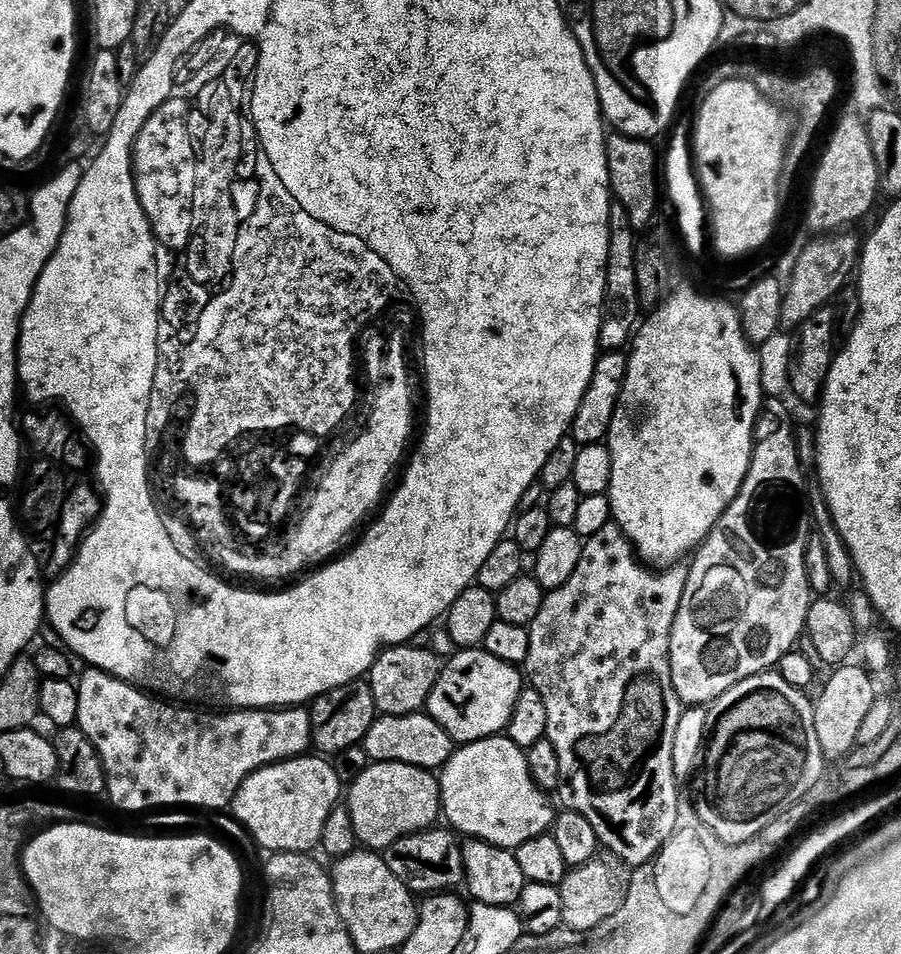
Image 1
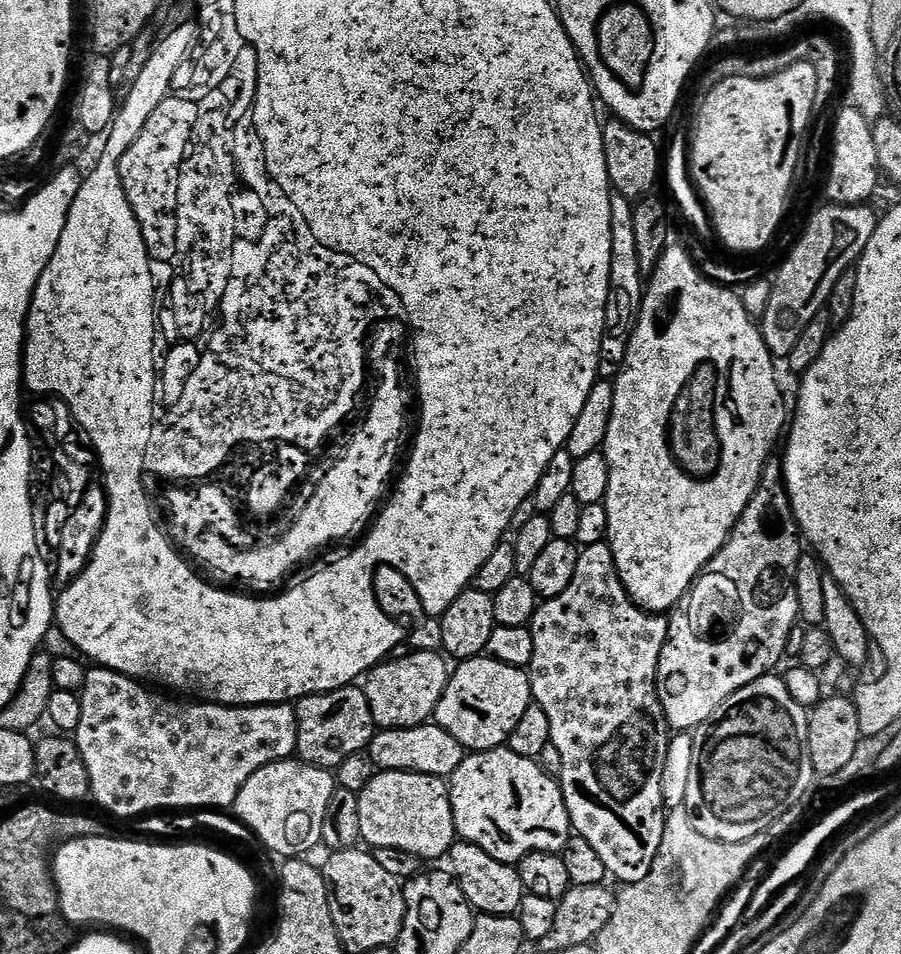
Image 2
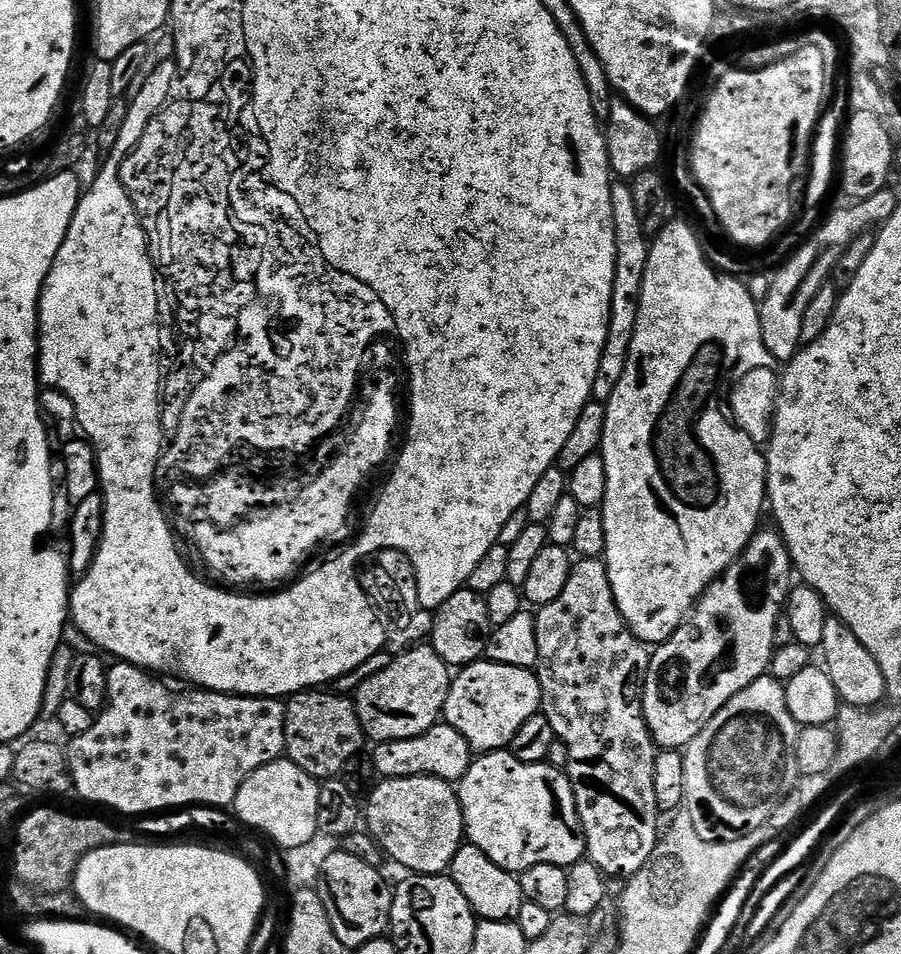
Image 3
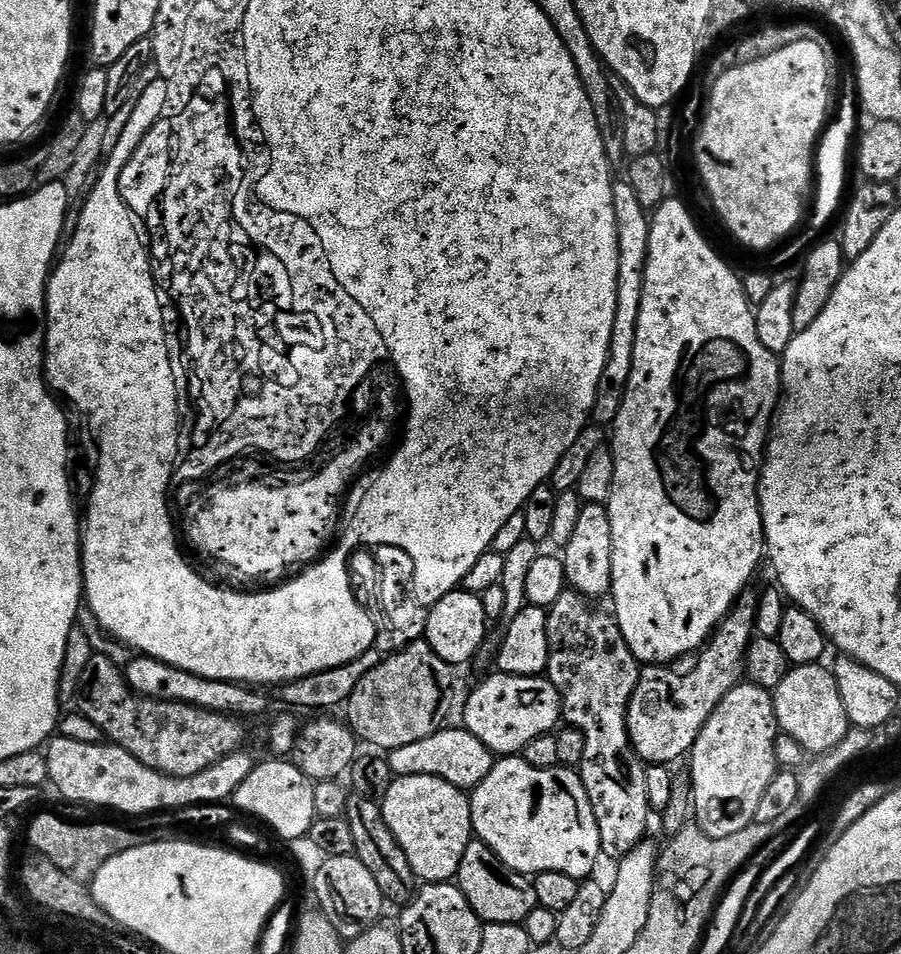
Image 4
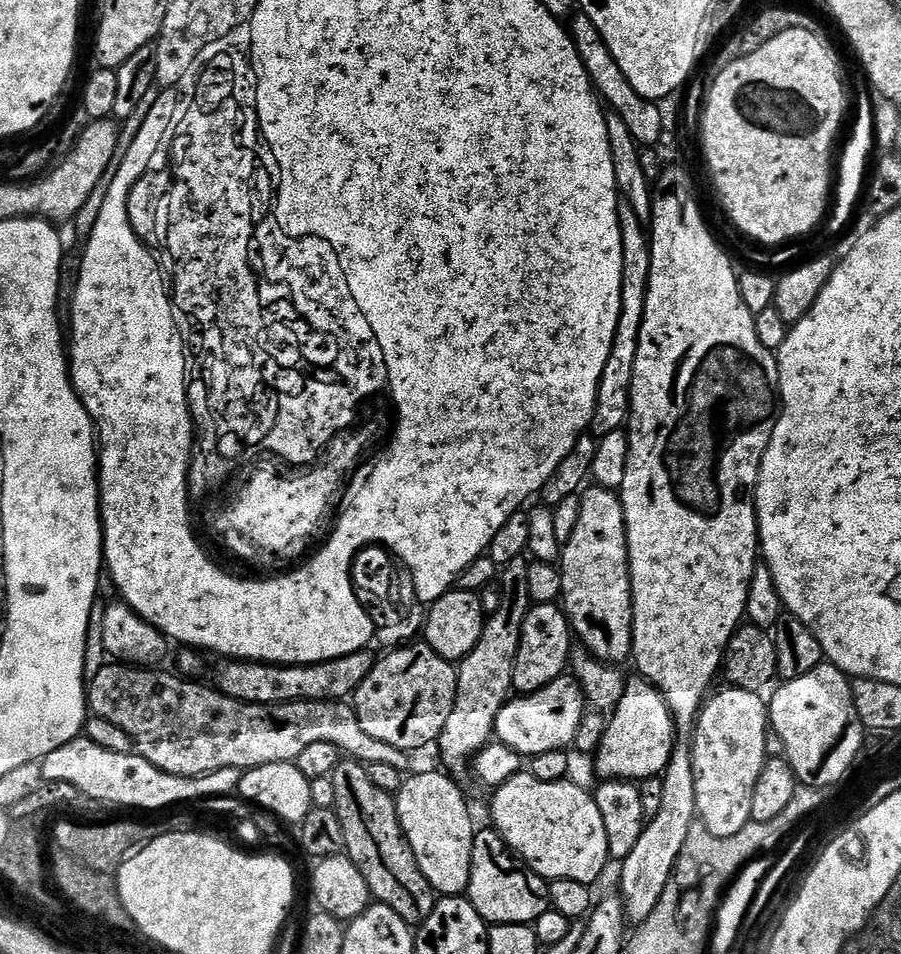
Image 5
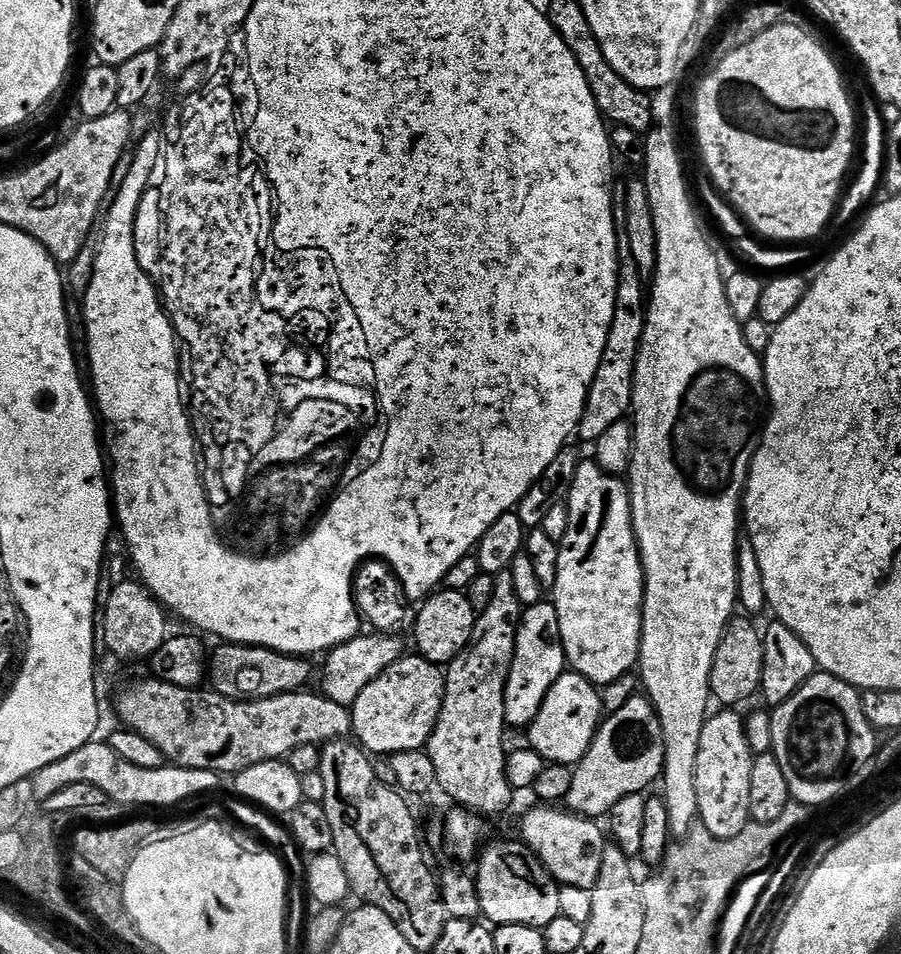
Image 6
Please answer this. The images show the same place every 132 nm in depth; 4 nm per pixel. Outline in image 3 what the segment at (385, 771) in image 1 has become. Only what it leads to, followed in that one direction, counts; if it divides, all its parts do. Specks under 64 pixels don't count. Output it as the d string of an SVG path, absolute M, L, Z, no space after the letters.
M433 776L381 779L379 783L372 793L367 793L362 816L367 831L379 842L387 859L397 860L412 874L439 876L447 873L454 854L458 854L466 840L457 789L449 781Z

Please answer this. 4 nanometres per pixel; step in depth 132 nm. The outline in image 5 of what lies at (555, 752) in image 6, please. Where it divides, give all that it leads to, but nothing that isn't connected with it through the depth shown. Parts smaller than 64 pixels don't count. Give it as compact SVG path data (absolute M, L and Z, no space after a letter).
M561 678L542 690L509 699L498 714L494 736L499 743L510 746L524 758L546 754L550 750L565 750L575 745L585 711L586 701L580 685L575 679Z

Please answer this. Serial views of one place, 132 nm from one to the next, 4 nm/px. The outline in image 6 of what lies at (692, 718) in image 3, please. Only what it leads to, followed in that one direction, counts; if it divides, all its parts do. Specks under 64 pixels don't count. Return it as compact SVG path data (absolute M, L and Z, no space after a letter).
M634 695L622 710L614 710L603 717L590 750L575 765L566 801L567 811L589 818L607 817L622 798L647 793L647 788L661 779L663 770L664 743L660 720L647 695Z

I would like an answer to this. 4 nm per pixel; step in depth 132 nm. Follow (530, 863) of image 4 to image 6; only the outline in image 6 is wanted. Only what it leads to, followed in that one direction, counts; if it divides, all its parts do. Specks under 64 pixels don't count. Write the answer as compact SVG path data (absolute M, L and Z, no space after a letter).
M560 806L536 807L540 808L530 809L520 824L519 835L523 843L540 857L549 874L561 885L593 888L598 882L598 870L602 870L605 829L603 832L596 825L599 823L595 819L577 816L575 812L569 812Z

